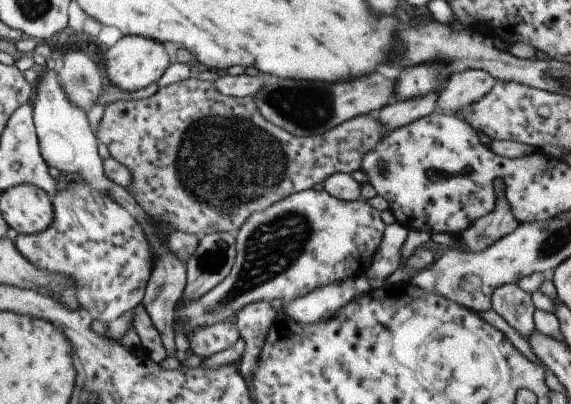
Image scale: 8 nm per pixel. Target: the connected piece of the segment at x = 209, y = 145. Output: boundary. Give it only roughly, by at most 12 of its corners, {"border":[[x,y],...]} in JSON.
{"border":[[189,77],[95,137],[158,231],[198,239],[335,173],[370,115],[294,137]]}

